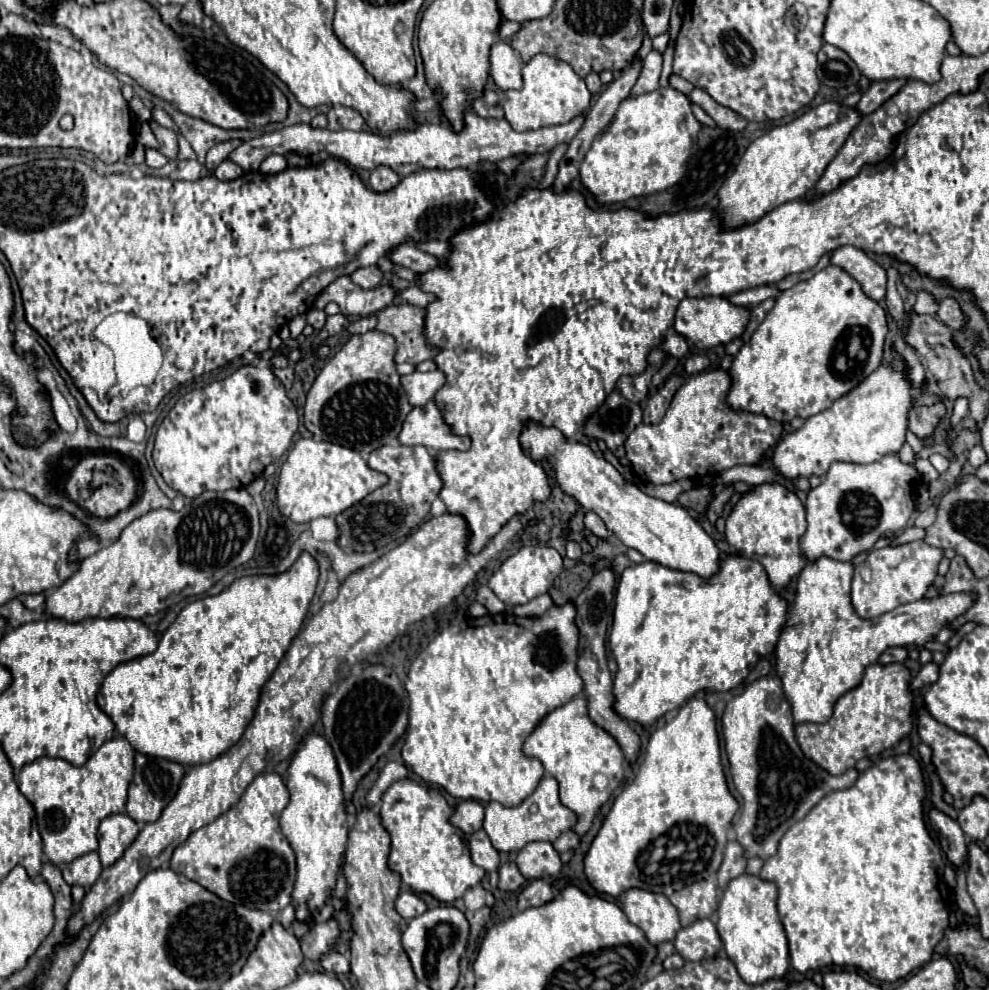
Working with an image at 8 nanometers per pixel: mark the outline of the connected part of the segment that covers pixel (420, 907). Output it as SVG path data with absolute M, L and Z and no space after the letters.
M415 892L399 894L399 898L395 900L395 908L401 914L401 918L405 918L405 920L411 920L411 918L415 918L427 910L425 902Z

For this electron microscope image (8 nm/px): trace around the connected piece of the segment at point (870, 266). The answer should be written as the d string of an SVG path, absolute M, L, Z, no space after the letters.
M841 246L831 254L831 264L845 270L861 284L867 298L879 302L885 298L885 270L855 246Z

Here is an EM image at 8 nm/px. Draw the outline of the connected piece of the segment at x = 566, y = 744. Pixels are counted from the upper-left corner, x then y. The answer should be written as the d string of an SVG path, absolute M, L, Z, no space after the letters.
M583 696L571 698L565 706L547 714L523 744L523 754L537 758L545 772L559 782L559 800L575 812L577 822L573 830L583 836L597 816L599 808L623 782L623 752L615 738L603 728L595 726L587 716L587 700Z

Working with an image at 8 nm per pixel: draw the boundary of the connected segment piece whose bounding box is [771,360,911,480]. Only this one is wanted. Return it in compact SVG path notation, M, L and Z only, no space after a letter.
M899 360L897 366L891 366L891 368L879 366L857 388L853 388L849 394L845 394L843 398L833 402L831 408L807 418L799 430L791 430L789 434L785 434L775 444L771 462L789 480L797 480L801 476L805 476L805 478L825 476L833 462L859 462L859 464L875 462L875 460L883 458L885 454L899 452L899 448L903 446L909 408L911 408L911 386L905 378L905 364Z

